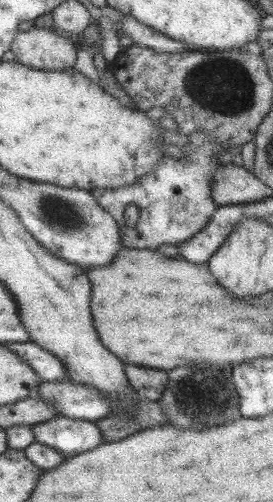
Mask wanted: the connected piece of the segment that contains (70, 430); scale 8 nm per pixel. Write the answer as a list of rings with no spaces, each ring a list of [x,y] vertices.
[[[52,417],[31,425],[34,440],[57,450],[65,457],[89,451],[103,442],[98,427],[88,420]]]

